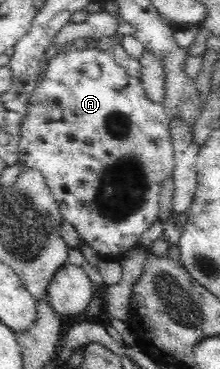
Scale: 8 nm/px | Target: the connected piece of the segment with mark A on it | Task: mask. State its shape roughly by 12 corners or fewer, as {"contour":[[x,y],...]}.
{"contour":[[112,49],[45,62],[16,138],[118,260],[158,220],[168,115]]}

